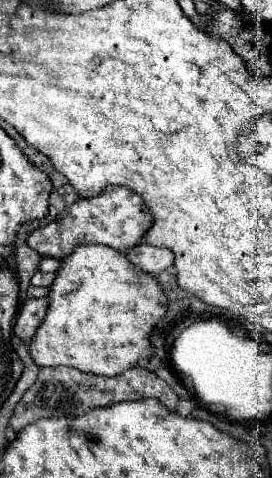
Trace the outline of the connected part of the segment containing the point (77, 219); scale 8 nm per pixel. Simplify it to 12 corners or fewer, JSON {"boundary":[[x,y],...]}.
{"boundary":[[108,186],[56,222],[32,230],[38,254],[66,258],[78,244],[124,252],[152,216],[138,194]]}

